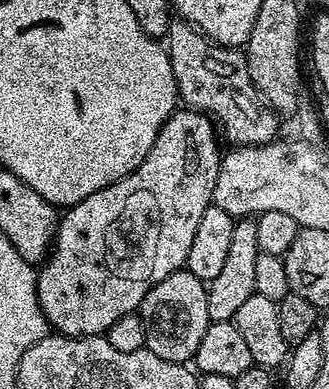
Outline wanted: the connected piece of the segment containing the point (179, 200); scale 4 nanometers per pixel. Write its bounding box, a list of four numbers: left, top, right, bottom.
[35,108,221,337]

